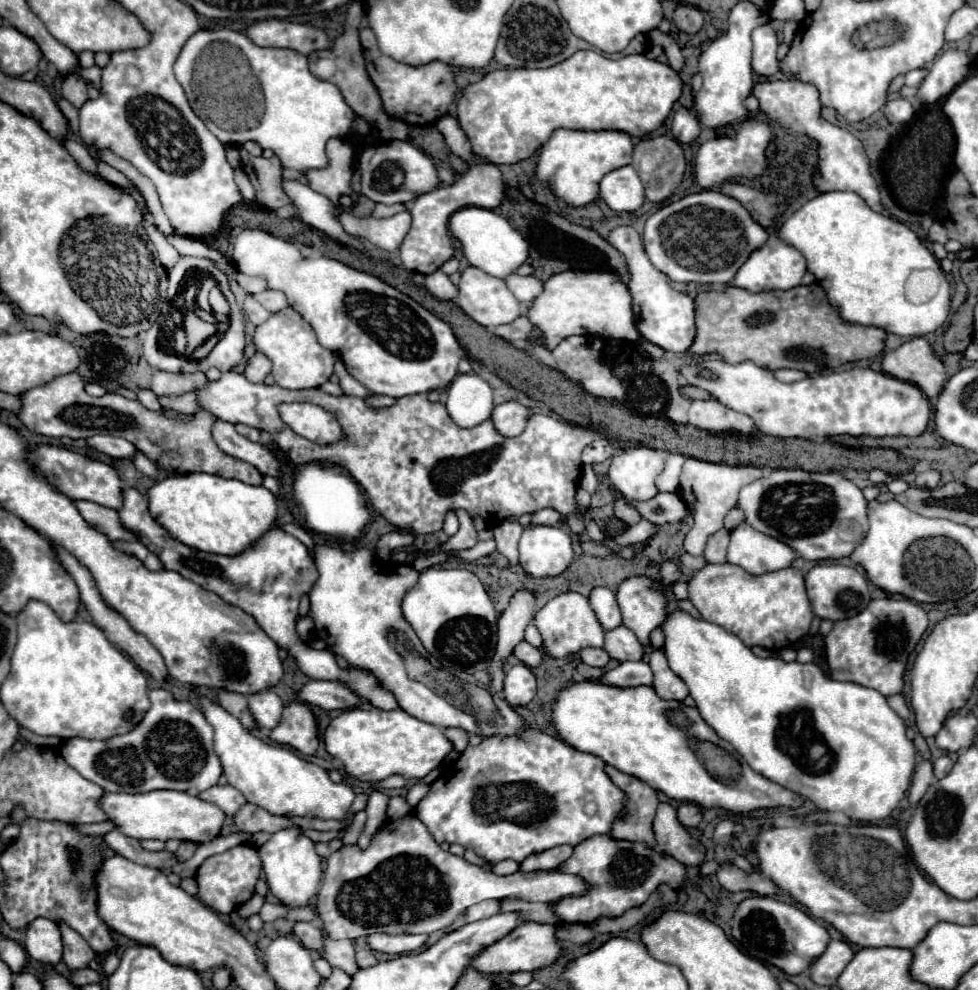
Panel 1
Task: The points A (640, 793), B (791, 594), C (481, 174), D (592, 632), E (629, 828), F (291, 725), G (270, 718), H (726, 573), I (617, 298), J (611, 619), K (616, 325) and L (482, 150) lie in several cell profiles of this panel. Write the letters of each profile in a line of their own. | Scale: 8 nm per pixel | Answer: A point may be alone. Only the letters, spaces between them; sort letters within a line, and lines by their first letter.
A E
B H
C
D
F
G
I K
J
L

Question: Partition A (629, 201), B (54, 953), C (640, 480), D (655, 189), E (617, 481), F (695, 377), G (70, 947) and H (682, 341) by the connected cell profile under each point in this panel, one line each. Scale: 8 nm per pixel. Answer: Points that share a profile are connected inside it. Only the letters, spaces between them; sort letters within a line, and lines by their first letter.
A
B
C E
D
F
G
H

